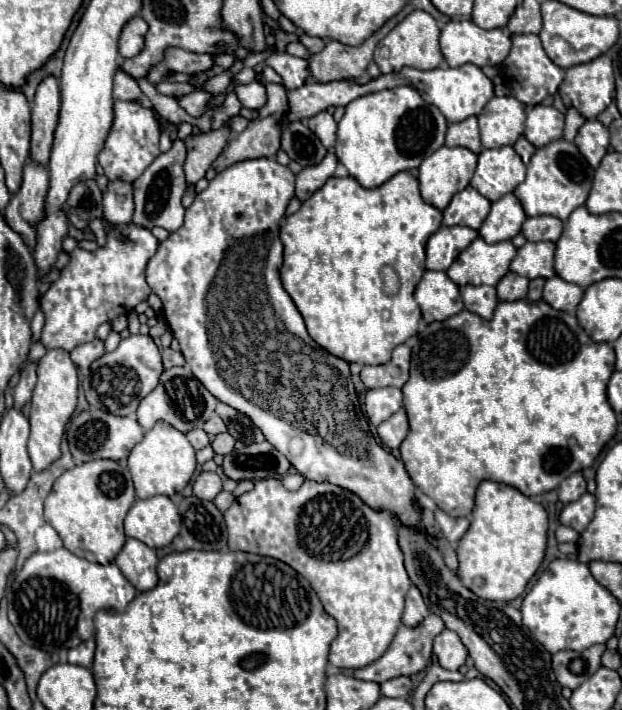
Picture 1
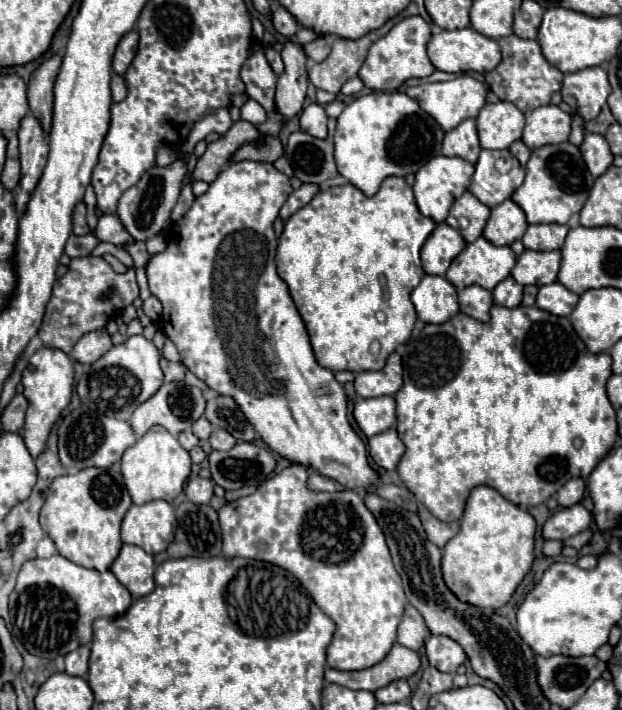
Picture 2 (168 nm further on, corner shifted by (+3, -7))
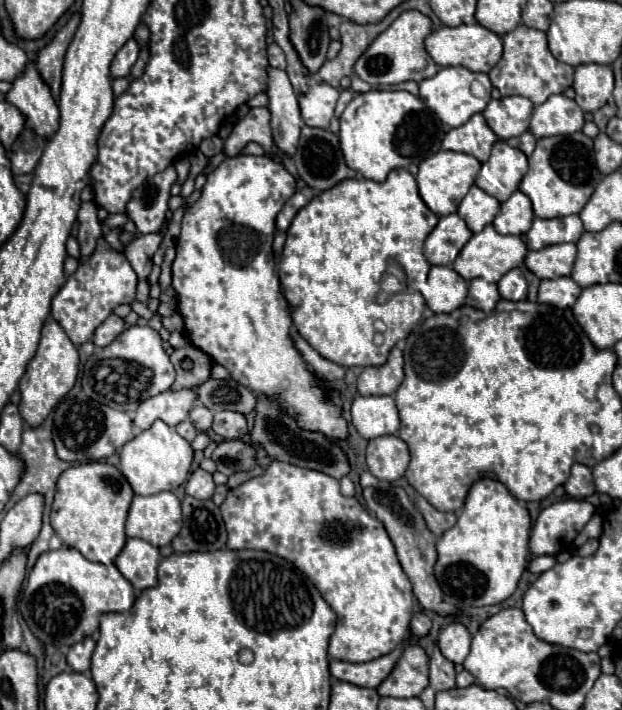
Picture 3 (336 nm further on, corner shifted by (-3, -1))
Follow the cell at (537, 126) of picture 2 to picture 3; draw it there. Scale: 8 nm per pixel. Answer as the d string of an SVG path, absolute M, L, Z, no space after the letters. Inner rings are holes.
M551 95L545 103L535 107L531 117L531 133L537 139L549 135L569 135L581 131L583 123L583 111L573 99L565 95Z

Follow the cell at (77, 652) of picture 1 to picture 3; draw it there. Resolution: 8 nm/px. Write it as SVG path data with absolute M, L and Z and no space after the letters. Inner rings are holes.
M91 637L83 639L81 643L69 647L69 653L67 653L67 665L73 669L73 671L79 671L79 673L87 673L89 667L91 667L91 655L93 655L93 649L95 649L95 641Z

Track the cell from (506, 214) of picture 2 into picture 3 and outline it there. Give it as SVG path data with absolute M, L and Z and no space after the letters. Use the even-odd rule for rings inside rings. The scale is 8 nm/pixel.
M515 191L505 203L501 203L501 211L493 221L493 227L503 235L523 235L529 231L533 219L531 201L527 195Z

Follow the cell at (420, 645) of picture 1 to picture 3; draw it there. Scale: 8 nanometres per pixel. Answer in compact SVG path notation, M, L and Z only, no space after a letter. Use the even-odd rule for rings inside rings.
M397 647L389 655L383 655L367 663L347 663L347 661L331 659L329 671L339 681L347 681L357 687L377 687L391 673L399 655L401 655L401 647Z

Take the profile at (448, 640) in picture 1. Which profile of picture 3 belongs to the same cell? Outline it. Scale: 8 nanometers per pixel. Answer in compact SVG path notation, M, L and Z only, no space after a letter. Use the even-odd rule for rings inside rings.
M449 623L441 629L439 635L439 649L451 663L463 663L463 659L469 655L471 647L471 633L463 623Z

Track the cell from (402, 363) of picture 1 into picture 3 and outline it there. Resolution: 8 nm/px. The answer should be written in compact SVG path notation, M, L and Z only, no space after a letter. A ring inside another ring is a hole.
M393 347L389 361L381 367L365 367L357 379L361 395L393 395L403 381L403 353Z

